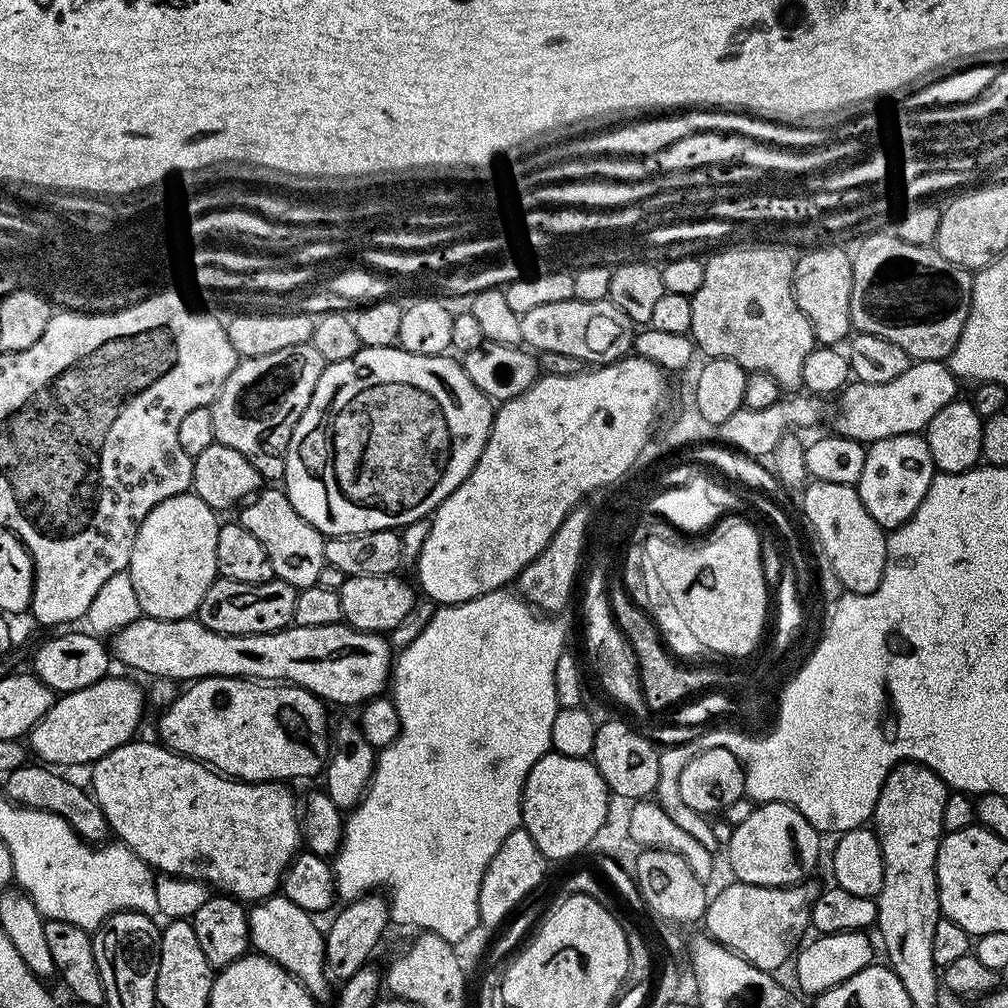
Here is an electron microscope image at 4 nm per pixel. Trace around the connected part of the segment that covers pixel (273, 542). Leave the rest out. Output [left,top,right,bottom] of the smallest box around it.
[238,486,325,590]

